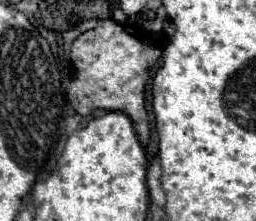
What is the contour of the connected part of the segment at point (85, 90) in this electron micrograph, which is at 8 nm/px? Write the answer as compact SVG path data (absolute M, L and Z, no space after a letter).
M99 20L97 28L83 32L71 46L71 62L77 68L77 76L69 86L69 102L81 116L89 116L95 108L103 110L119 110L125 112L141 140L143 146L147 146L151 138L151 128L145 112L145 84L149 80L151 68L161 58L163 50L141 42L131 26L117 24L115 20Z

